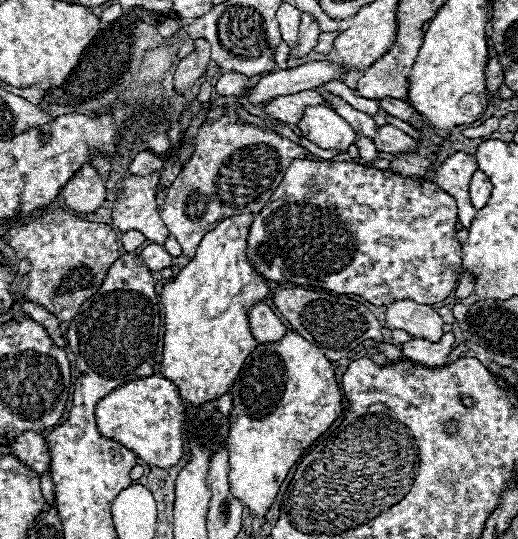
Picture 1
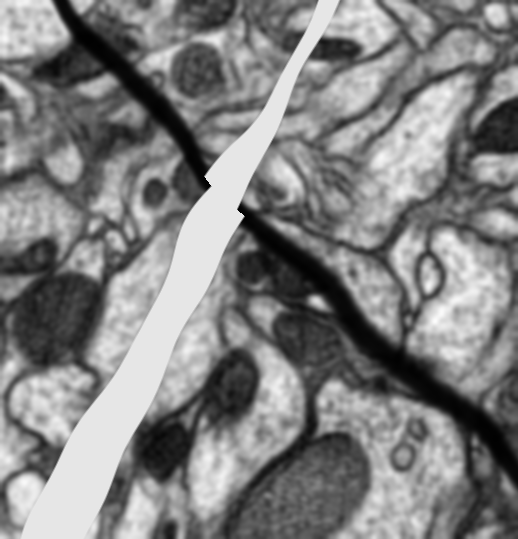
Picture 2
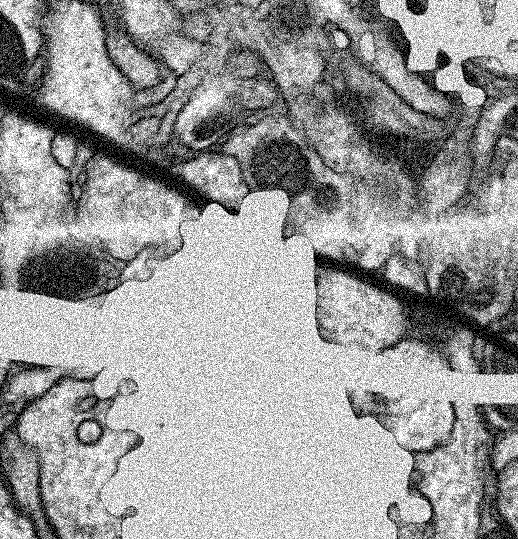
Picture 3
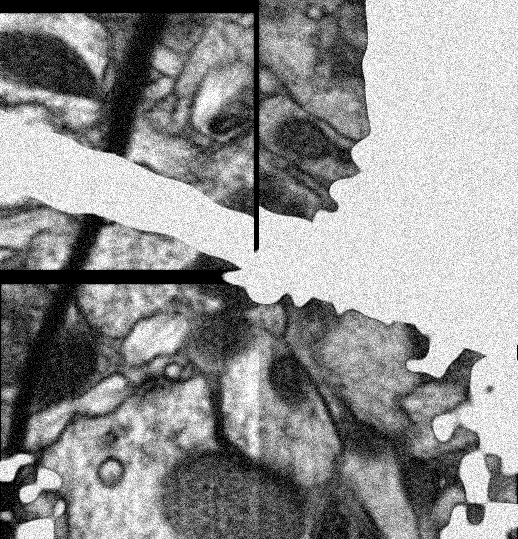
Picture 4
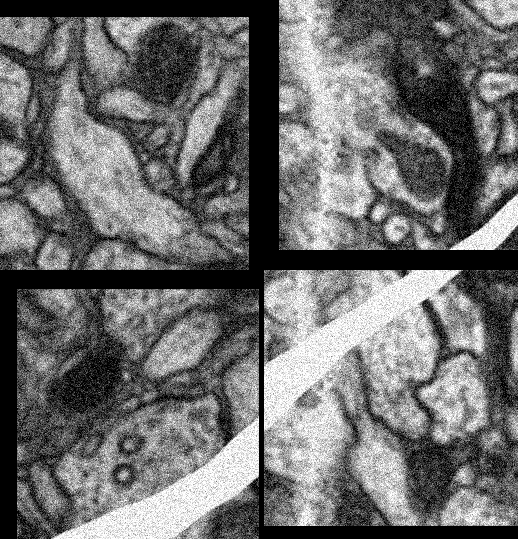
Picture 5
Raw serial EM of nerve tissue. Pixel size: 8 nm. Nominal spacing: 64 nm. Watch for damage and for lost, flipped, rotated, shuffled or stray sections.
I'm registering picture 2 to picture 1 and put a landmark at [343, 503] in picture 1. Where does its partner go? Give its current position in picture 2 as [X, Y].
[294, 527]

